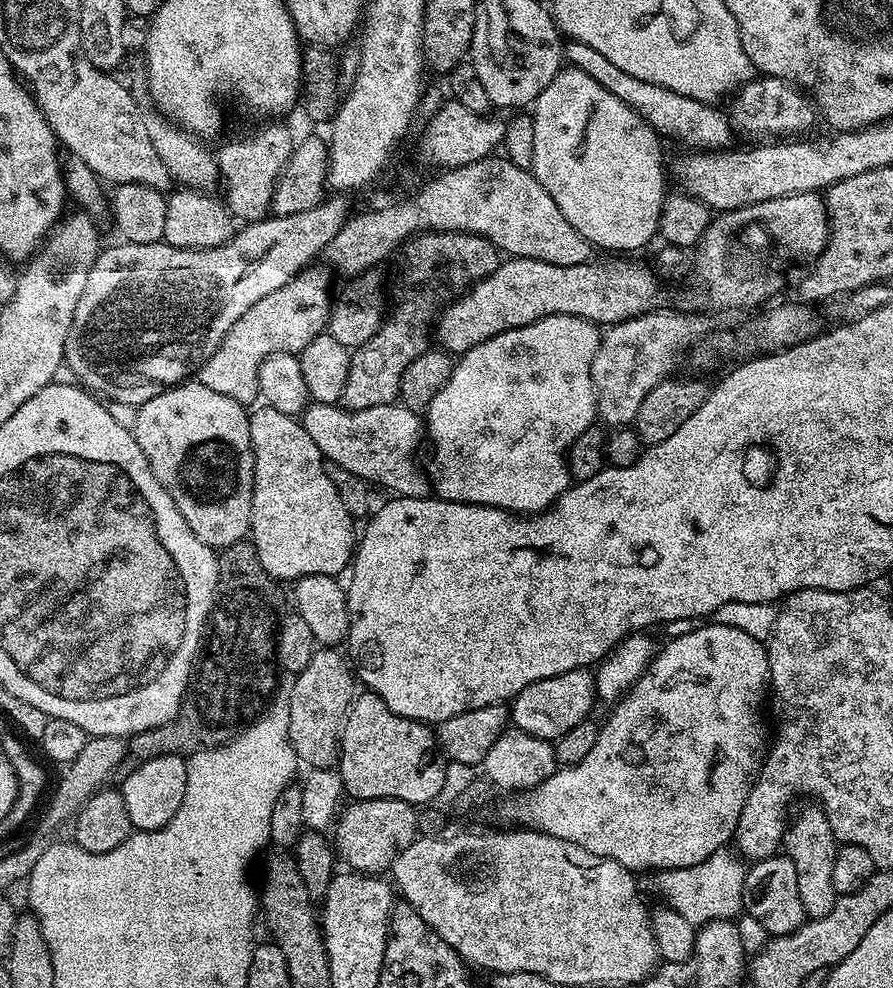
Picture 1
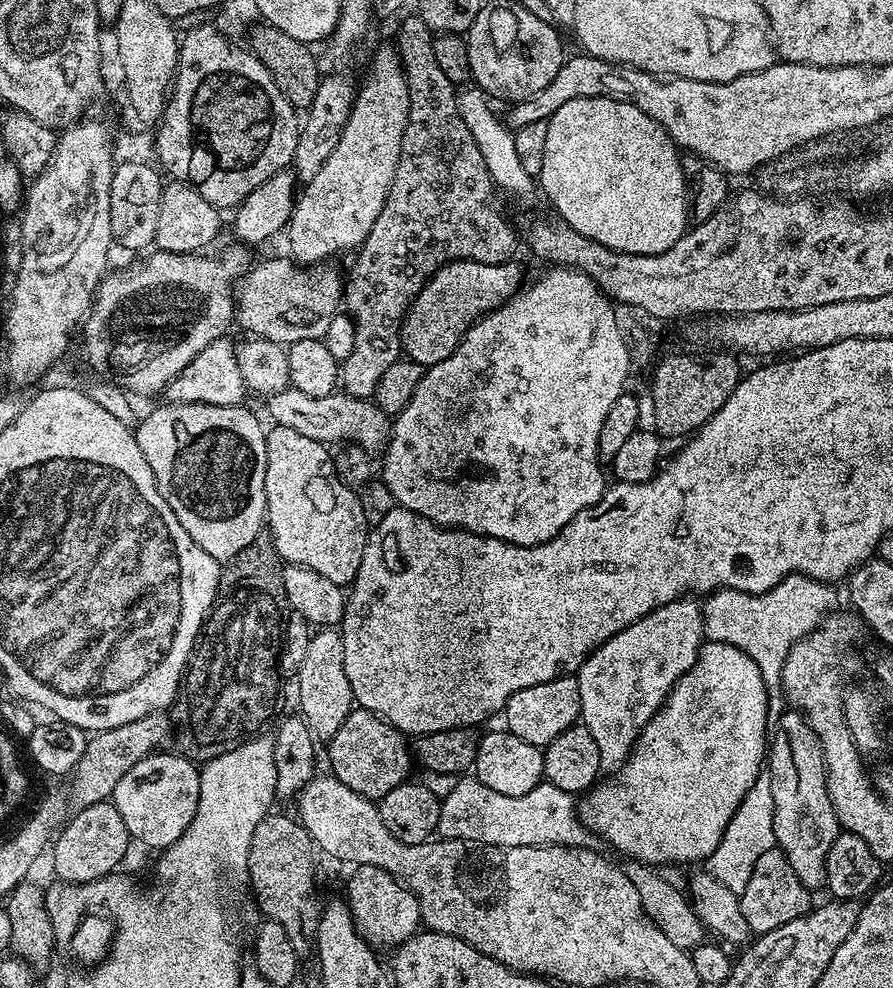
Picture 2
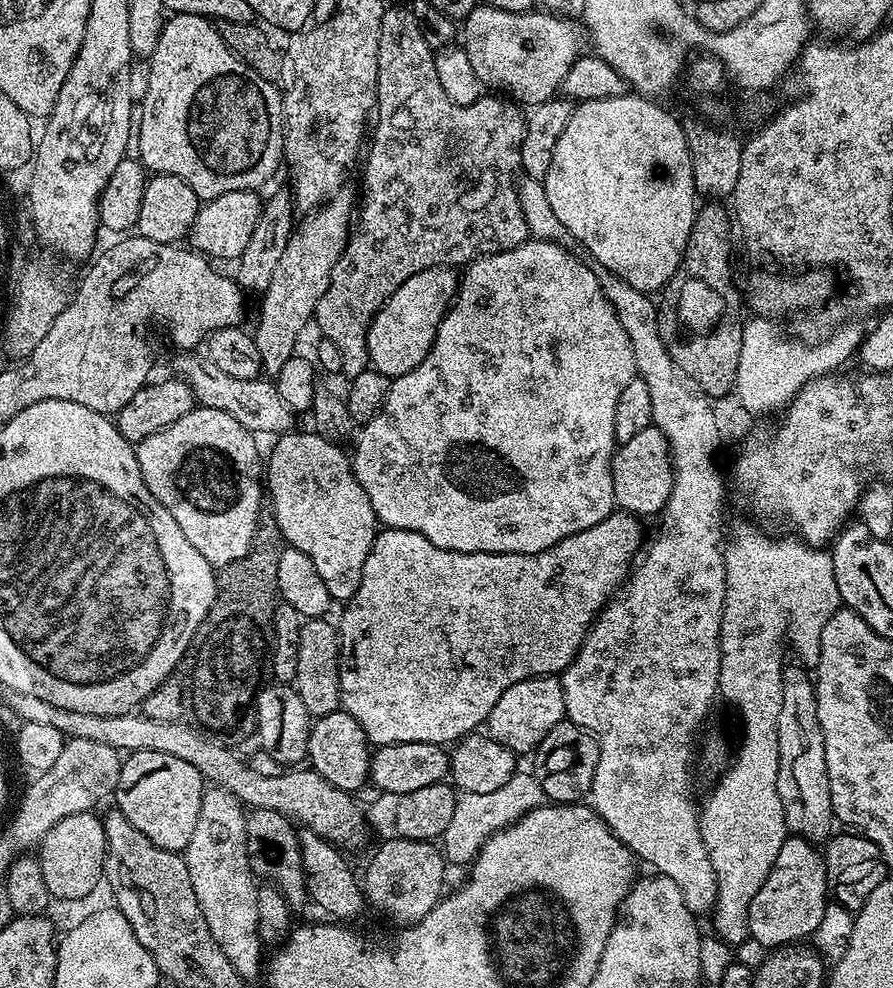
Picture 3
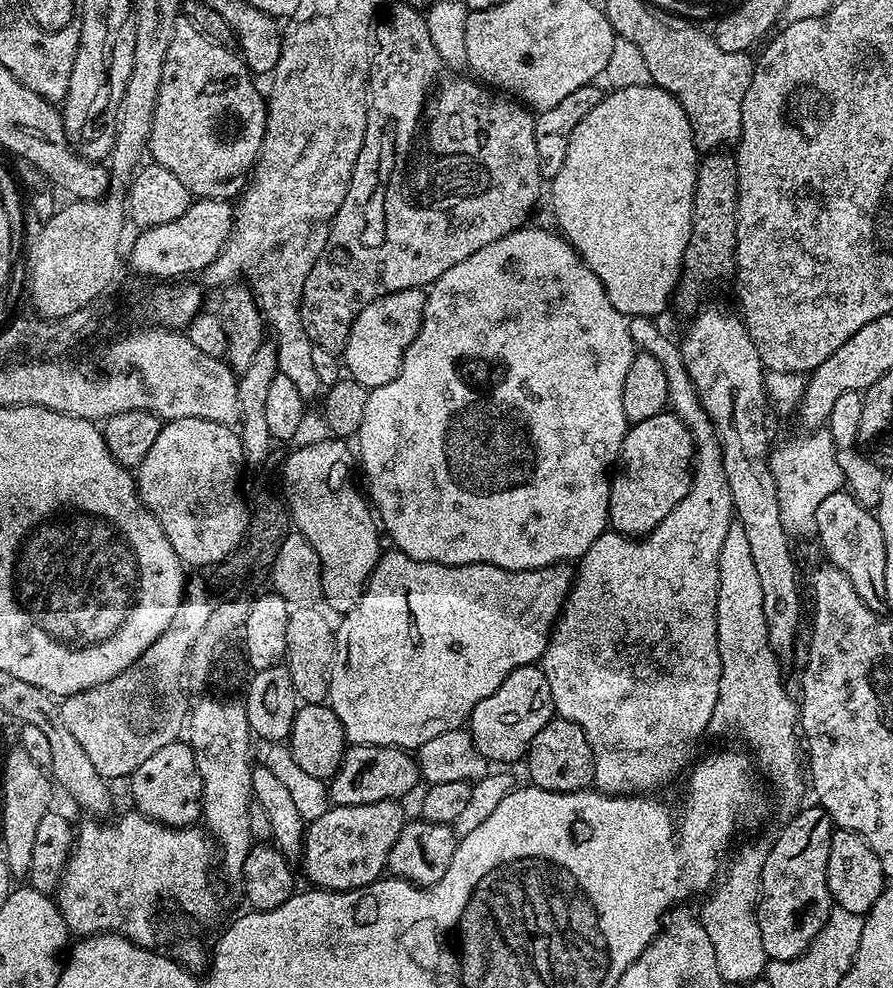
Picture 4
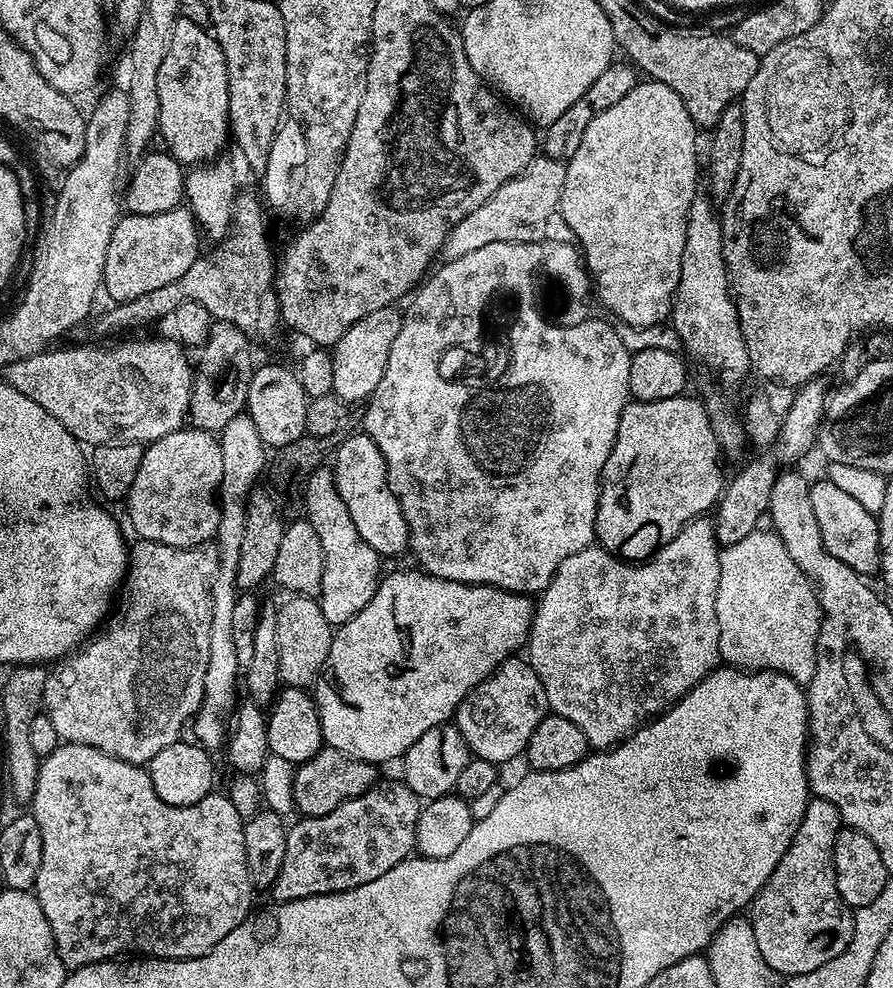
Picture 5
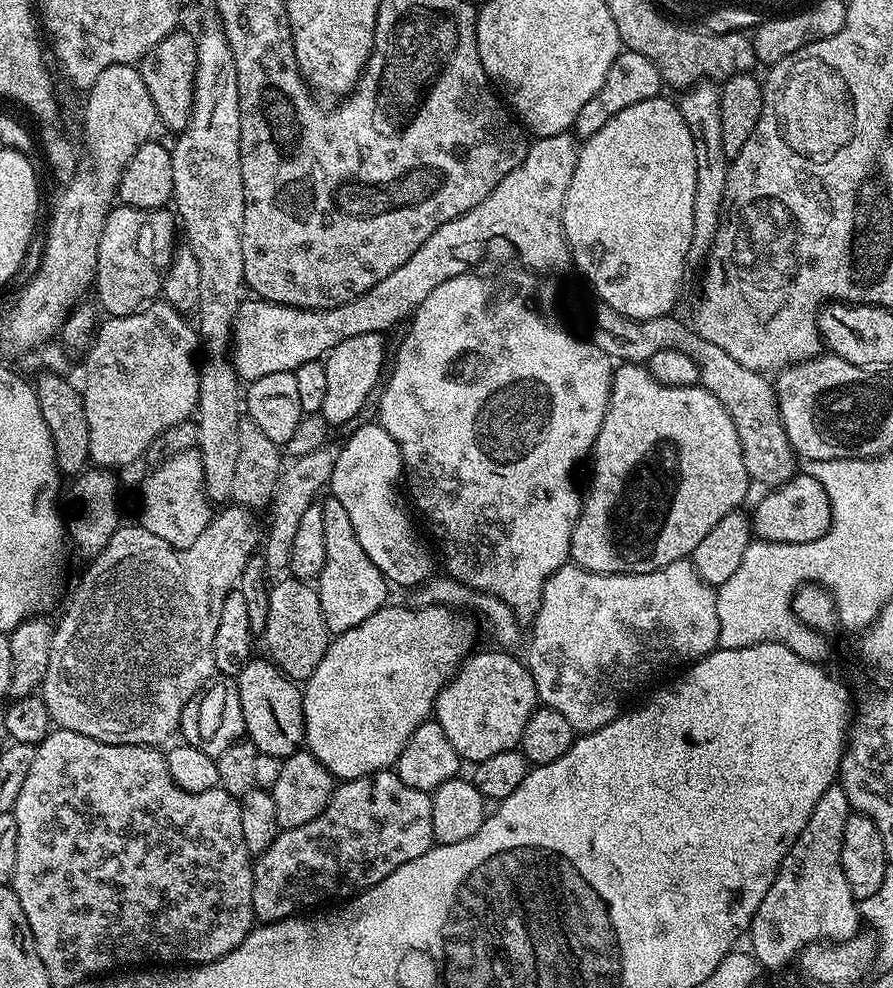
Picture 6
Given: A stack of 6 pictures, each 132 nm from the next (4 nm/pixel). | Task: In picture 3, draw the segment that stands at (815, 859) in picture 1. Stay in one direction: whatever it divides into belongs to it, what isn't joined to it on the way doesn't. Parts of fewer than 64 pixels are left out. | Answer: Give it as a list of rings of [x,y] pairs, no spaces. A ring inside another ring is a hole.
[[[789,663],[784,670],[782,711],[778,713],[778,798],[782,798],[782,814],[786,814],[789,833],[813,842],[824,842],[829,839],[833,831],[831,828],[832,824],[834,825],[834,817],[830,802],[830,786],[826,778],[826,752],[822,742],[822,726],[818,722],[816,686],[809,669],[807,672],[806,669],[792,663]]]

